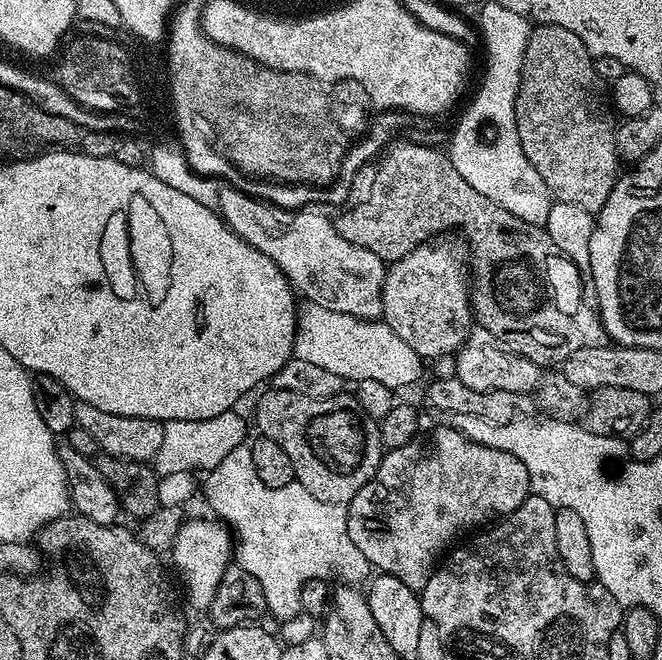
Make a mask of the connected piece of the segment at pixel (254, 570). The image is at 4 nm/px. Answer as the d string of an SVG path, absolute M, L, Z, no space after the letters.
M247 443L240 444L218 466L211 468L202 480L202 494L204 500L217 512L224 524L234 533L238 543L234 548L235 563L242 570L254 574L258 578L258 586L262 586L262 594L266 594L266 606L268 611L264 612L256 621L256 625L266 634L279 637L280 620L292 620L301 615L300 591L306 582L311 580L322 580L331 577L331 572L341 576L344 582L367 581L370 576L370 565L366 554L354 546L354 542L348 533L348 510L343 504L331 504L322 502L306 490L306 486L295 482L286 486L271 488L258 478L258 470L254 470L254 458L252 449Z

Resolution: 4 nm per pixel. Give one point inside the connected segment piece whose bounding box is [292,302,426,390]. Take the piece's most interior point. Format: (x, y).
(355, 349)

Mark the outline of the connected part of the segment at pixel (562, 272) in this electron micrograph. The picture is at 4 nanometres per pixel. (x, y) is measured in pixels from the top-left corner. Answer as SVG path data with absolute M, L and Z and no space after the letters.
M407 142L408 144L400 143L393 143L379 157L378 163L372 168L377 167L373 170L372 177L368 180L368 185L361 192L359 189L355 193L354 198L349 199L346 206L341 207L337 211L340 213L334 216L334 223L338 234L342 234L342 238L346 238L346 242L350 242L354 246L362 246L362 250L370 250L370 254L378 254L380 260L391 262L402 259L406 254L410 254L410 250L417 248L419 244L429 243L429 241L439 237L441 234L455 233L452 231L457 228L461 232L457 233L466 241L466 247L470 257L470 291L472 293L472 315L475 323L481 328L490 330L490 334L494 334L496 341L499 344L503 344L508 351L518 354L522 358L530 358L530 362L541 366L547 366L547 364L552 364L548 366L560 366L563 365L566 358L570 358L570 354L574 354L574 350L582 350L590 346L609 343L604 324L600 321L599 311L591 303L588 305L584 301L584 288L586 292L586 284L585 281L584 284L580 281L583 279L578 266L574 266L572 259L564 256L562 250L558 250L558 246L554 246L550 234L545 232L541 225L522 222L522 218L510 214L510 210L502 210L502 206L490 202L490 198L486 198L486 194L478 194L478 190L474 190L474 186L470 186L466 182L466 178L462 178L462 174L458 174L458 170L454 170L452 159L449 158L447 151L441 150L439 147L429 147L427 144L418 144L415 142Z

